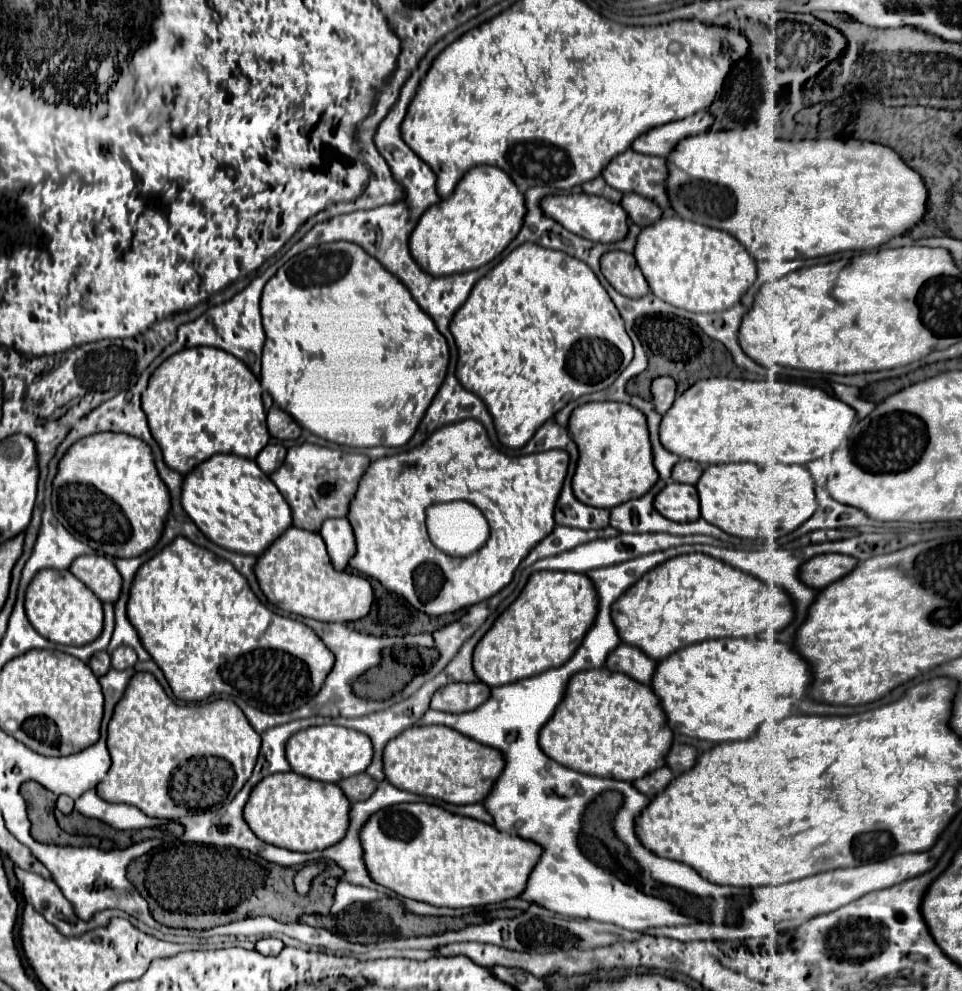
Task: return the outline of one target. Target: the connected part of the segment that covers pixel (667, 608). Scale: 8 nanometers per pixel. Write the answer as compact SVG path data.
M685 554L679 558L671 558L665 564L659 564L657 568L647 572L647 576L641 578L635 584L635 588L629 588L613 604L611 616L625 644L645 650L649 658L659 662L659 660L665 660L665 656L671 656L685 646L699 644L713 638L749 638L765 630L781 632L793 622L795 604L785 590L771 586L769 582L757 580L755 576L739 568L733 568L713 556Z

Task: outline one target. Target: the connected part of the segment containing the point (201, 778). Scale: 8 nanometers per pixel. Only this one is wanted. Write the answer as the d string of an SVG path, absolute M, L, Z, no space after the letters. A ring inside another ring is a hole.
M137 672L109 722L107 744L113 764L105 780L97 786L97 794L107 802L137 806L147 816L177 820L197 812L213 812L231 802L251 778L261 750L261 736L235 702L215 700L211 704L179 706L165 694L153 674Z

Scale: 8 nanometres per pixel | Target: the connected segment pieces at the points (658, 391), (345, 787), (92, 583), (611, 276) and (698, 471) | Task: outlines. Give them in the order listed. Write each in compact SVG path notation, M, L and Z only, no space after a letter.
M669 376L657 378L653 382L653 396L655 396L655 400L653 400L655 410L659 414L665 414L673 406L675 396L677 396L677 386L675 386L673 378L669 378Z
M361 774L361 776L351 776L349 780L341 780L341 790L345 792L345 796L351 802L361 802L367 800L375 790L377 790L377 782L369 776L369 774Z
M81 556L73 562L71 572L91 588L101 602L115 604L121 596L121 574L115 568L115 562L103 556Z
M619 250L603 254L601 256L601 272L609 280L609 284L623 296L643 298L651 292L633 254L625 254Z
M679 460L673 468L673 480L685 482L685 484L697 484L697 480L703 474L703 466L691 460Z

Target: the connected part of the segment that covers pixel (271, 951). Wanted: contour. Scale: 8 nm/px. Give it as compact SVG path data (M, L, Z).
M263 938L263 940L257 942L255 950L261 952L261 954L265 954L265 956L277 956L283 950L283 946L285 944L279 938Z

